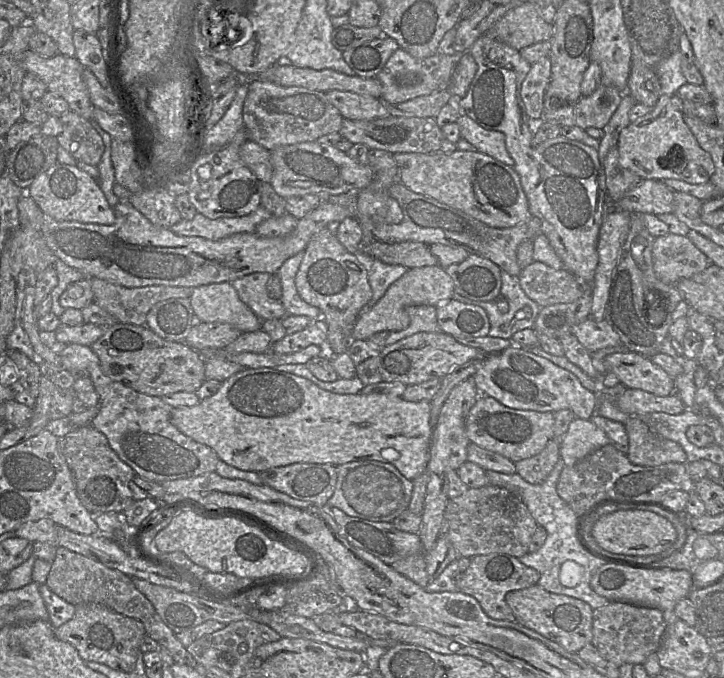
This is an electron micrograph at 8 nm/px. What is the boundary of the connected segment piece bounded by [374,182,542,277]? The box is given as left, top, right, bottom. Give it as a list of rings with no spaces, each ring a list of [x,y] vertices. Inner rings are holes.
[[[400,182],[393,183],[388,188],[388,195],[399,203],[402,220],[397,224],[376,224],[374,228],[376,240],[384,243],[416,241],[426,245],[443,244],[461,247],[469,254],[477,254],[491,260],[513,277],[518,277],[523,270],[516,256],[519,244],[525,240],[533,240],[542,234],[541,221],[534,216],[513,227],[490,227],[458,209],[431,197],[412,192]]]

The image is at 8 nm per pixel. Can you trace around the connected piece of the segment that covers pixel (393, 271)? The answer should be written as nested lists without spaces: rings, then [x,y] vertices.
[[[368,255],[366,269],[372,289],[372,298],[367,308],[374,306],[383,297],[389,286],[408,270],[406,266],[386,264]]]

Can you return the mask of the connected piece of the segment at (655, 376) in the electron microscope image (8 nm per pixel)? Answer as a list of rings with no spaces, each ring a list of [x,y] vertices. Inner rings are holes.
[[[617,352],[604,358],[607,372],[614,373],[626,388],[641,389],[656,396],[675,393],[675,380],[650,358],[635,352]]]

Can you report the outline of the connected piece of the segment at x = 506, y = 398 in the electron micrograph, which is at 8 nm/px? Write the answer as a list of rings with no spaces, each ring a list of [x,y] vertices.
[[[514,344],[499,353],[486,354],[473,377],[480,394],[493,397],[509,408],[552,413],[569,409],[576,418],[580,419],[590,419],[595,414],[595,393],[586,389],[573,373],[557,366],[545,357],[526,351]]]

